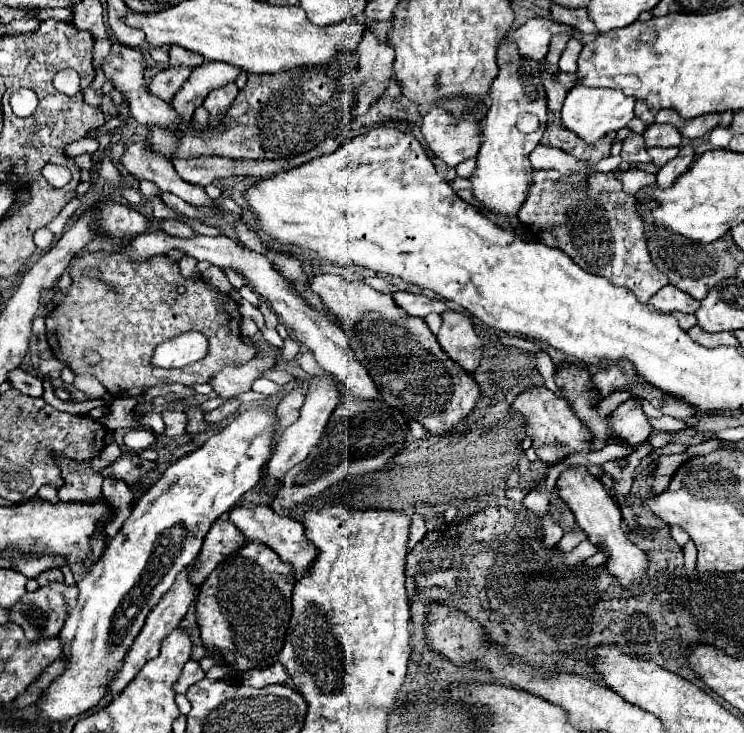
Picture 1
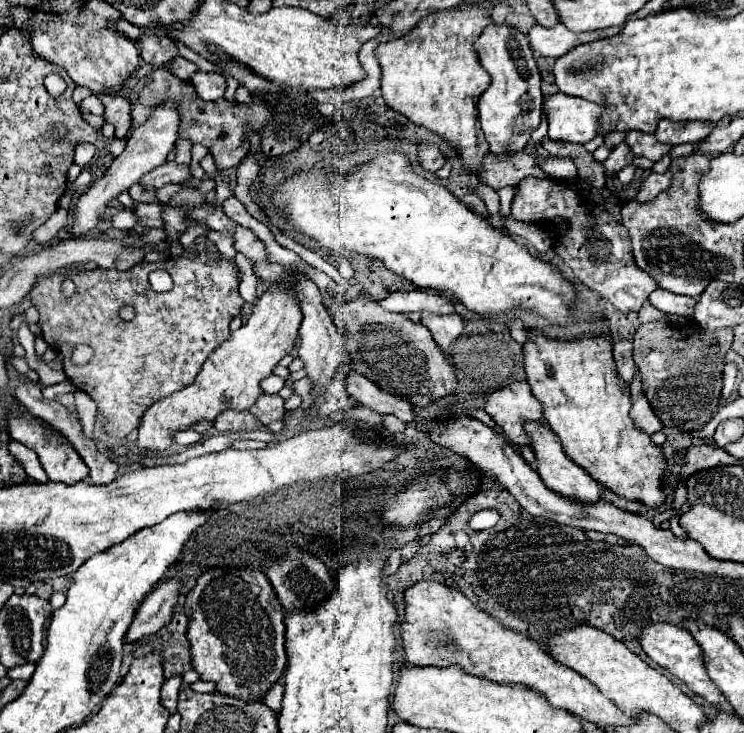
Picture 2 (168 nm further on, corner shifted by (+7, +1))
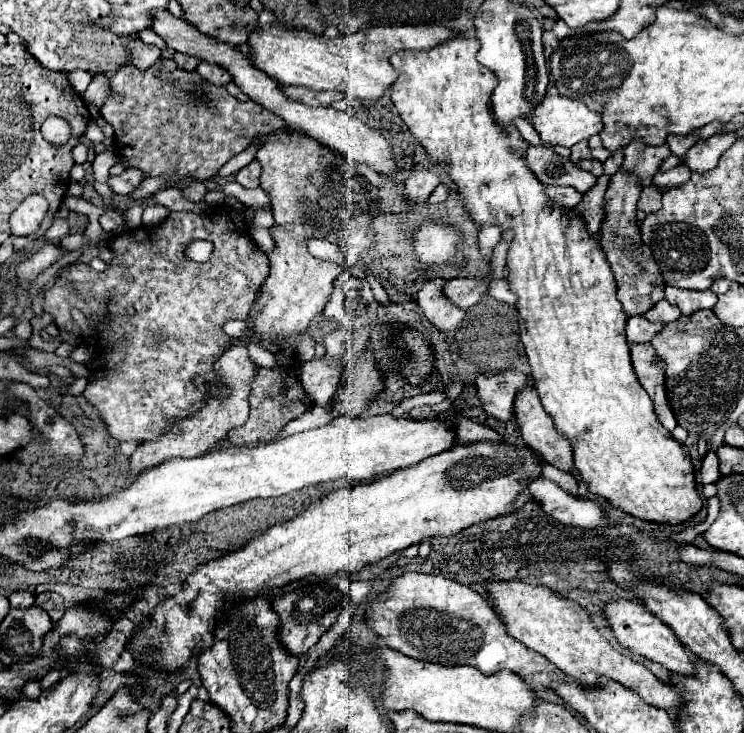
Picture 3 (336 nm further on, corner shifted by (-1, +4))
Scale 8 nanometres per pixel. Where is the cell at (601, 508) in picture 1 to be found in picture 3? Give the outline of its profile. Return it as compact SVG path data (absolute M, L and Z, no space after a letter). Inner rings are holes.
M532 386L518 394L514 410L522 438L530 446L530 450L534 450L534 454L538 454L542 460L556 466L558 470L580 478L580 474L572 466L570 442L566 442L566 438L556 432L552 418L548 418L538 392Z

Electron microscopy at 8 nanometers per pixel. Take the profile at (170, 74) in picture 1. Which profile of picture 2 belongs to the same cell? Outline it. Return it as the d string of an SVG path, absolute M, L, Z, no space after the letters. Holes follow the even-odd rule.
M176 57L168 67L170 67L170 71L172 71L178 79L184 79L184 81L188 81L188 79L198 71L198 67L196 67L194 63L190 63L188 59L184 59L184 57Z

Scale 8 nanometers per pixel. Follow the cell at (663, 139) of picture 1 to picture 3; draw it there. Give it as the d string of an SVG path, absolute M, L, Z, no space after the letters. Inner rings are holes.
M634 138L624 148L624 164L626 170L634 170L642 178L642 186L652 184L652 176L658 172L660 164L670 156L670 148L666 144L648 146L640 138Z

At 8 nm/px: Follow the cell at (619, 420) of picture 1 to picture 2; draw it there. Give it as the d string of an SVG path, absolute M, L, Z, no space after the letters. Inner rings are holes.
M636 373L636 377L630 383L630 393L632 393L632 411L630 411L630 415L632 415L634 423L642 431L646 431L650 435L656 433L656 431L660 431L662 423L658 421L658 417L650 409L650 403L646 401L646 395L642 393L642 379L638 377L638 373Z

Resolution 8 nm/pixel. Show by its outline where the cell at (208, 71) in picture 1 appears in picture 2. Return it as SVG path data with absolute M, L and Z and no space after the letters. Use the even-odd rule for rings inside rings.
M164 103L160 105L152 117L140 125L134 135L126 141L126 149L122 151L120 157L114 159L114 163L106 169L104 177L102 179L96 179L94 185L88 187L86 193L82 193L78 199L76 199L76 209L74 209L74 227L70 229L72 235L84 235L84 233L90 233L96 223L100 221L100 215L106 211L108 203L122 191L128 191L134 183L138 183L138 179L156 169L158 165L162 165L166 161L166 155L174 149L174 143L178 139L178 111L174 107L174 103Z

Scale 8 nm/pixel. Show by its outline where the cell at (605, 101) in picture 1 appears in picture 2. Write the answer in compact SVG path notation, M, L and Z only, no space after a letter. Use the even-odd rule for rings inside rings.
M556 93L544 97L544 111L550 139L586 143L596 135L604 109L592 101Z

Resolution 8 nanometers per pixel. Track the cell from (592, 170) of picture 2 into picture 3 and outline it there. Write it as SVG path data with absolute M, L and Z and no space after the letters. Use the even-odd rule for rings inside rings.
M582 140L582 142L574 144L570 150L572 150L572 154L570 154L570 160L572 160L572 162L578 162L578 160L582 160L582 158L590 158L588 140Z

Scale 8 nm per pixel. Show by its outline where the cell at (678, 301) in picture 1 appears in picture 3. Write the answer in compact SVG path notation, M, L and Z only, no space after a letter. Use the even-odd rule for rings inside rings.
M666 286L666 300L682 310L682 314L692 314L702 308L714 308L716 294L712 290L680 290Z

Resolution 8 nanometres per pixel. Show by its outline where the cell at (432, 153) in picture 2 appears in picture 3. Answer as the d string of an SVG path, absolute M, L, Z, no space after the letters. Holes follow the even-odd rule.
M418 168L406 178L404 184L406 184L404 186L404 198L408 198L408 200L426 200L432 194L432 190L440 184L440 178L430 168Z

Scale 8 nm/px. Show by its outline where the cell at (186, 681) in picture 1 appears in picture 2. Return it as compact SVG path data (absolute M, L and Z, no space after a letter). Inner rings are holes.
M172 677L168 679L164 685L162 685L162 691L160 691L160 701L162 705L170 711L170 715L176 713L176 701L178 701L178 689L182 685L182 679L180 677Z

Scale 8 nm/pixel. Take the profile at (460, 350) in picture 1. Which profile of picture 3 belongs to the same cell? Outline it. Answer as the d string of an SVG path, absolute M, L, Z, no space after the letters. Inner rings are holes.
M430 280L424 284L424 288L416 294L416 304L428 318L432 326L436 326L440 332L456 332L462 322L466 312L458 310L456 306L450 306L446 298L442 298L442 286L444 280Z

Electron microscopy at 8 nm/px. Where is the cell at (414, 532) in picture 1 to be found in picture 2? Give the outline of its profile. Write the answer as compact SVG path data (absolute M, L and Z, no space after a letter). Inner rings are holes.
M395 547L391 554L389 555L383 572L385 576L390 576L395 574L398 571L399 566L401 565L401 553L398 547Z

